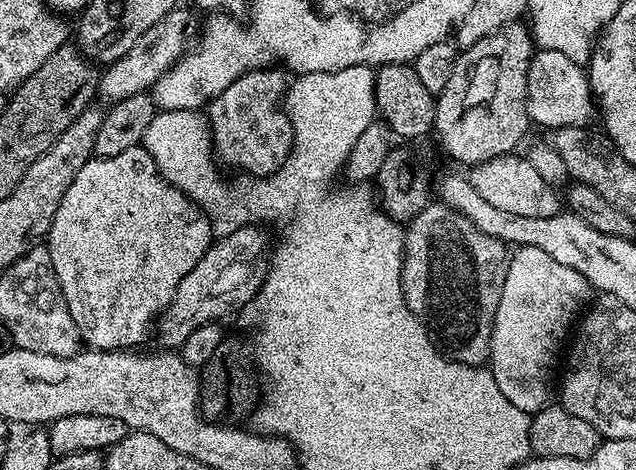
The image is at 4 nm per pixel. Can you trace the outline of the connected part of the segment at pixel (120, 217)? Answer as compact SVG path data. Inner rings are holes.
M144 145L127 149L127 153L119 153L119 157L90 159L83 165L83 169L79 169L79 173L75 173L75 181L71 181L67 193L63 193L63 201L59 201L59 209L51 221L47 236L53 272L61 286L63 297L67 301L71 321L75 321L75 325L79 329L82 344L86 348L99 351L136 348L138 346L136 343L143 342L148 331L150 334L151 328L156 324L161 312L167 309L171 297L175 297L175 289L179 289L179 281L183 281L183 277L187 277L187 273L191 273L191 269L195 269L195 265L199 265L203 253L207 253L207 249L214 239L215 232L208 214L202 211L197 204L192 203L182 191L174 189L170 183L165 181L161 172L158 171L151 153L147 153Z

